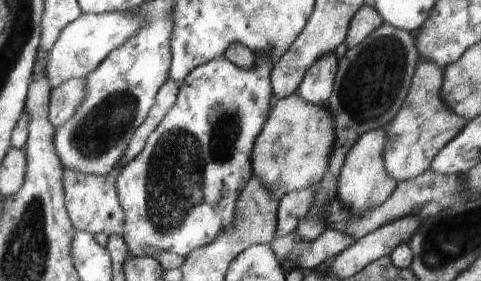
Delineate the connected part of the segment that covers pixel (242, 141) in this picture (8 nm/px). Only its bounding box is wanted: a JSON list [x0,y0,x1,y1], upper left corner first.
[118,52,274,260]

